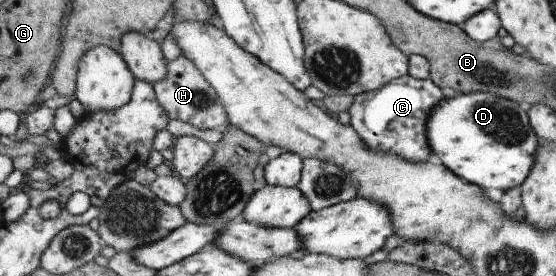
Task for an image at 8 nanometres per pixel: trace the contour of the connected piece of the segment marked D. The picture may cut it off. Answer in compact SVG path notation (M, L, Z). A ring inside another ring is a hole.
M489 92L461 93L445 98L431 110L427 138L435 160L471 184L497 195L522 186L539 152L539 137L528 112L516 101Z

